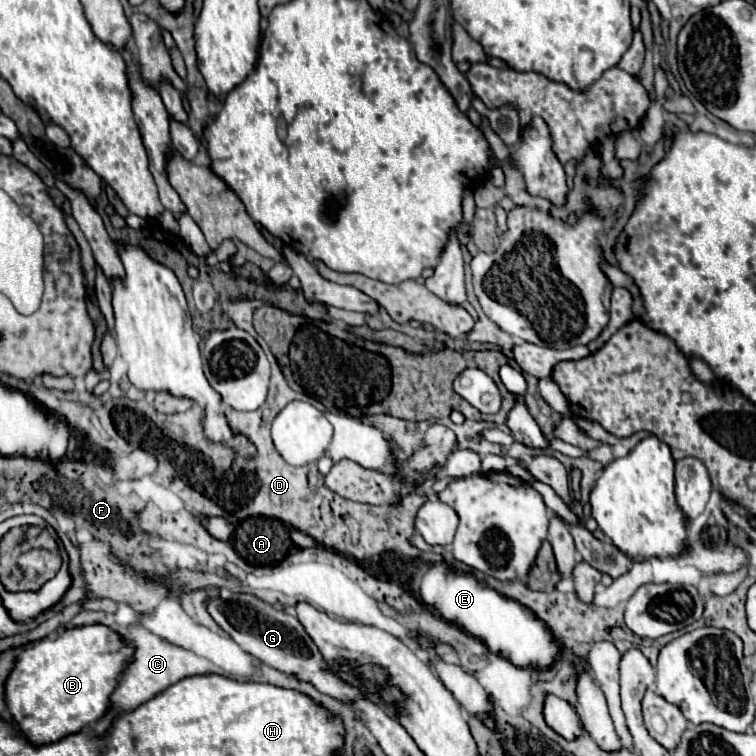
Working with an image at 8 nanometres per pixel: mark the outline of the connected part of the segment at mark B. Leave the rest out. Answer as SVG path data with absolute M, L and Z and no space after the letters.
M102 623L82 625L74 629L64 629L56 639L40 639L30 649L22 649L16 657L16 665L6 681L6 703L16 721L16 725L34 741L36 745L60 741L70 733L96 723L110 707L110 697L118 687L118 679L124 669L132 663L134 647L126 643L122 635L112 631Z

